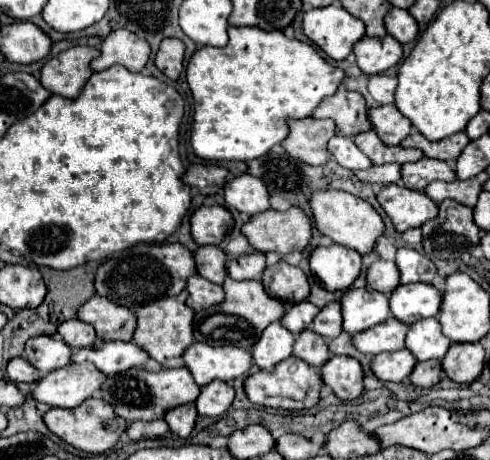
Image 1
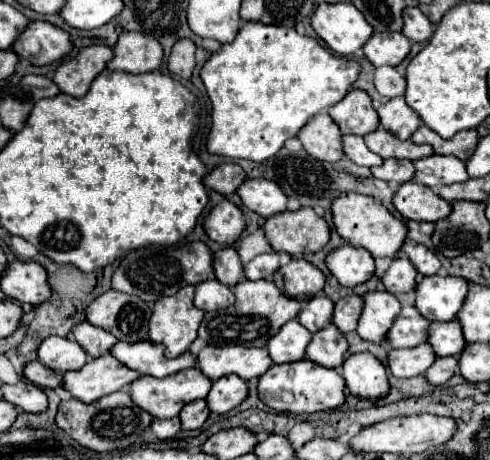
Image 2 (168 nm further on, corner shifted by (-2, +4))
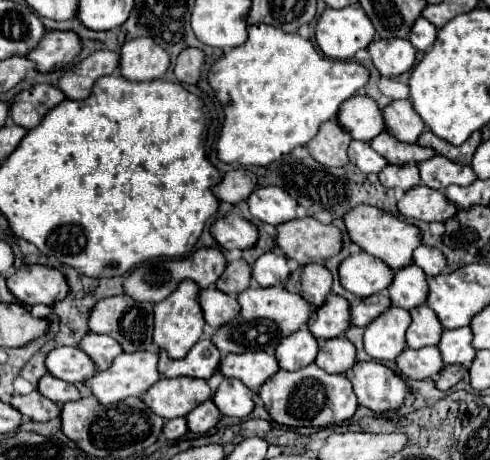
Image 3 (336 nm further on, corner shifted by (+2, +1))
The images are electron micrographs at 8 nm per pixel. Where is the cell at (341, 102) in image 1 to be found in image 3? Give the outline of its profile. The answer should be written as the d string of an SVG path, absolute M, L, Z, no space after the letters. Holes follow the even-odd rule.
M358 94L348 98L348 102L340 106L338 122L350 132L354 140L362 142L370 142L386 128L378 104L370 96L358 96Z

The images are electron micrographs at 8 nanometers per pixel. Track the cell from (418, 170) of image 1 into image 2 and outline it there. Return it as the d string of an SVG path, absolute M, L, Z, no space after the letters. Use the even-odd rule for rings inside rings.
M430 155L430 157L414 161L414 167L416 167L414 179L426 187L452 185L452 183L462 183L468 179L466 165L456 157Z

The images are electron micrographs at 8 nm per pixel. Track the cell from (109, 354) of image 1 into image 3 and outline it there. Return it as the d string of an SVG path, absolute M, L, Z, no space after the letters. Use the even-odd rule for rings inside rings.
M206 334L202 340L186 354L186 358L172 360L164 350L160 350L160 364L158 370L166 378L176 378L176 376L190 376L190 378L202 378L208 380L218 372L220 364L220 350L216 350L212 338Z

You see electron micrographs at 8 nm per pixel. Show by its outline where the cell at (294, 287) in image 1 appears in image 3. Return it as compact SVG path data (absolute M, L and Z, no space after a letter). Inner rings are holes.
M306 264L302 266L302 278L300 278L300 290L302 296L312 306L322 306L324 298L330 294L332 288L332 274L324 264Z

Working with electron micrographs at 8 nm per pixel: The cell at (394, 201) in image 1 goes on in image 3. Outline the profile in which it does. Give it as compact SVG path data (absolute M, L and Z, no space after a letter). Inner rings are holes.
M414 186L412 190L408 190L406 196L398 202L398 210L406 218L416 218L424 222L446 222L458 212L458 208L448 202L442 192L428 186Z

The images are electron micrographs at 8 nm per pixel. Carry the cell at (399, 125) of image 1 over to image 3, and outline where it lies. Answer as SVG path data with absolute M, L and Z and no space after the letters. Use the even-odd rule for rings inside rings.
M394 100L384 108L386 130L400 142L416 142L424 132L424 122L410 100Z

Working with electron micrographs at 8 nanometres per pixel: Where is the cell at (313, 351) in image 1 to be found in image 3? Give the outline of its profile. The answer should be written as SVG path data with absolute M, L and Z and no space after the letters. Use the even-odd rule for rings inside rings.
M348 338L320 342L316 364L332 374L346 374L356 364L356 348Z

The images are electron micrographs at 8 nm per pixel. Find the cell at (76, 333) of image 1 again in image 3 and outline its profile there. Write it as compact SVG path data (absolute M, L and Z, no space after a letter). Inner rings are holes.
M88 334L80 342L80 348L94 360L98 370L108 370L114 358L122 354L122 346L112 336L100 336L100 334Z

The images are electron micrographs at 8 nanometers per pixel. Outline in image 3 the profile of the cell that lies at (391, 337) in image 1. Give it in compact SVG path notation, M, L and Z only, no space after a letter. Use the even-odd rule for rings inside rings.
M426 304L410 310L412 324L406 332L406 342L410 348L424 348L424 346L438 346L440 334L444 328L440 326L440 320L436 318L434 310Z

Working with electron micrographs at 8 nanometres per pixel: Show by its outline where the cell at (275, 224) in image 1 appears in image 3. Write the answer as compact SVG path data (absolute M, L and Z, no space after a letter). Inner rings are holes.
M312 216L284 222L276 230L276 246L300 266L328 260L342 250L342 232Z

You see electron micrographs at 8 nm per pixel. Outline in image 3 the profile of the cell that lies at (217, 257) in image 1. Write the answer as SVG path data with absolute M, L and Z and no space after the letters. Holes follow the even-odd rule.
M236 260L236 262L228 262L224 274L216 282L216 288L230 296L238 296L250 286L250 280L252 280L252 268L248 266L248 262Z

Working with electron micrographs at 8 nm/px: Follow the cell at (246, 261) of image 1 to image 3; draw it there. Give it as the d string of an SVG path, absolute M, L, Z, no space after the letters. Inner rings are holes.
M264 252L256 260L256 264L252 268L252 276L254 276L254 280L258 280L260 286L284 284L290 276L288 258L280 252Z

